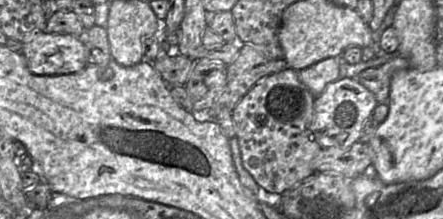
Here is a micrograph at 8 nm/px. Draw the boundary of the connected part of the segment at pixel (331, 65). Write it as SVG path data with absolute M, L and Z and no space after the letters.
M329 57L298 71L300 80L317 97L331 83L340 78L340 58Z

